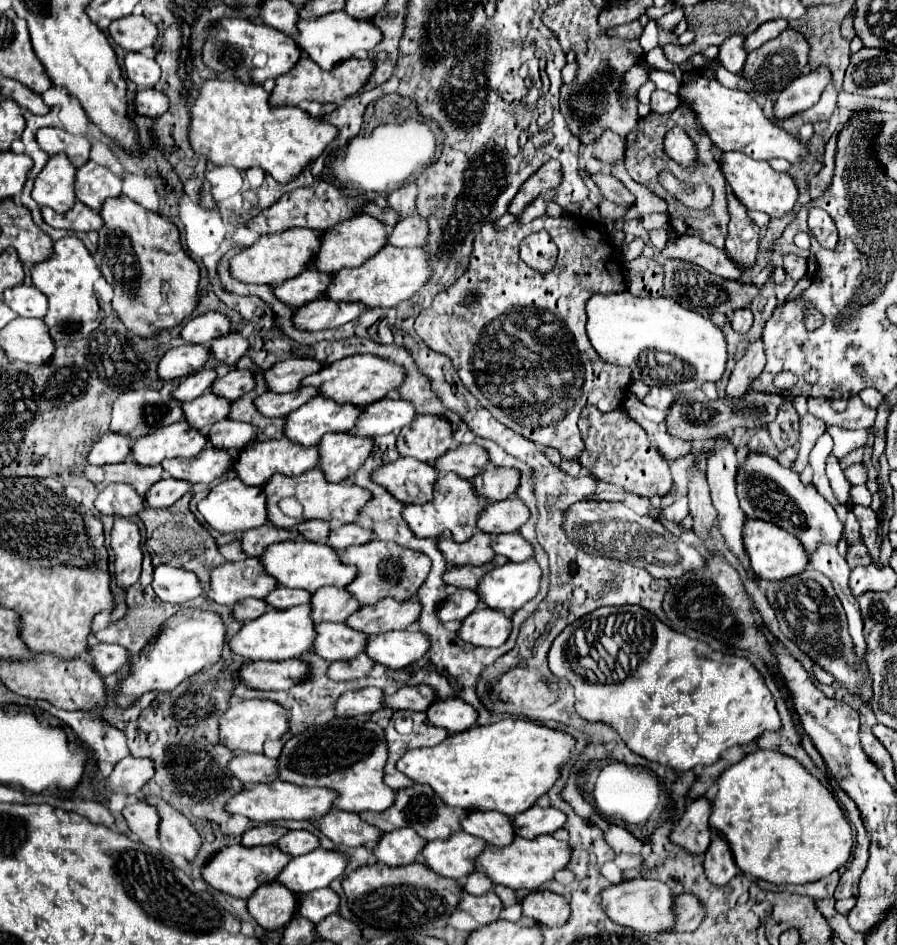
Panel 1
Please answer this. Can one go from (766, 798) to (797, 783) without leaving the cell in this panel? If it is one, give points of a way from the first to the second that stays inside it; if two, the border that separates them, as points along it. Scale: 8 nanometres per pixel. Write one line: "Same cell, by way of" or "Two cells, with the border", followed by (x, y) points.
Same cell, by way of (795, 791)

